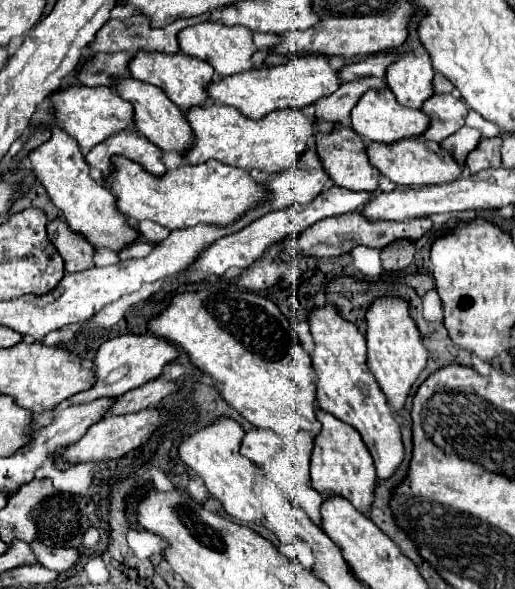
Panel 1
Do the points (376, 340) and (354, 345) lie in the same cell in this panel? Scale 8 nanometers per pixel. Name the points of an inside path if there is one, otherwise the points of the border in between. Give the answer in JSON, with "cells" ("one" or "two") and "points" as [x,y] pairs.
{"cells":"two","points":[[364,334],[368,350],[367,360],[369,368],[375,375],[379,388],[387,397],[387,402],[390,404],[392,411],[397,415]]}

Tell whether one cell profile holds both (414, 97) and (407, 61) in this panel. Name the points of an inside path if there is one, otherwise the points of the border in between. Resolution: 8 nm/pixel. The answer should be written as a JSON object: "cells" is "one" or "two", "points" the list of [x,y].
{"cells":"one","points":[[411,74]]}

